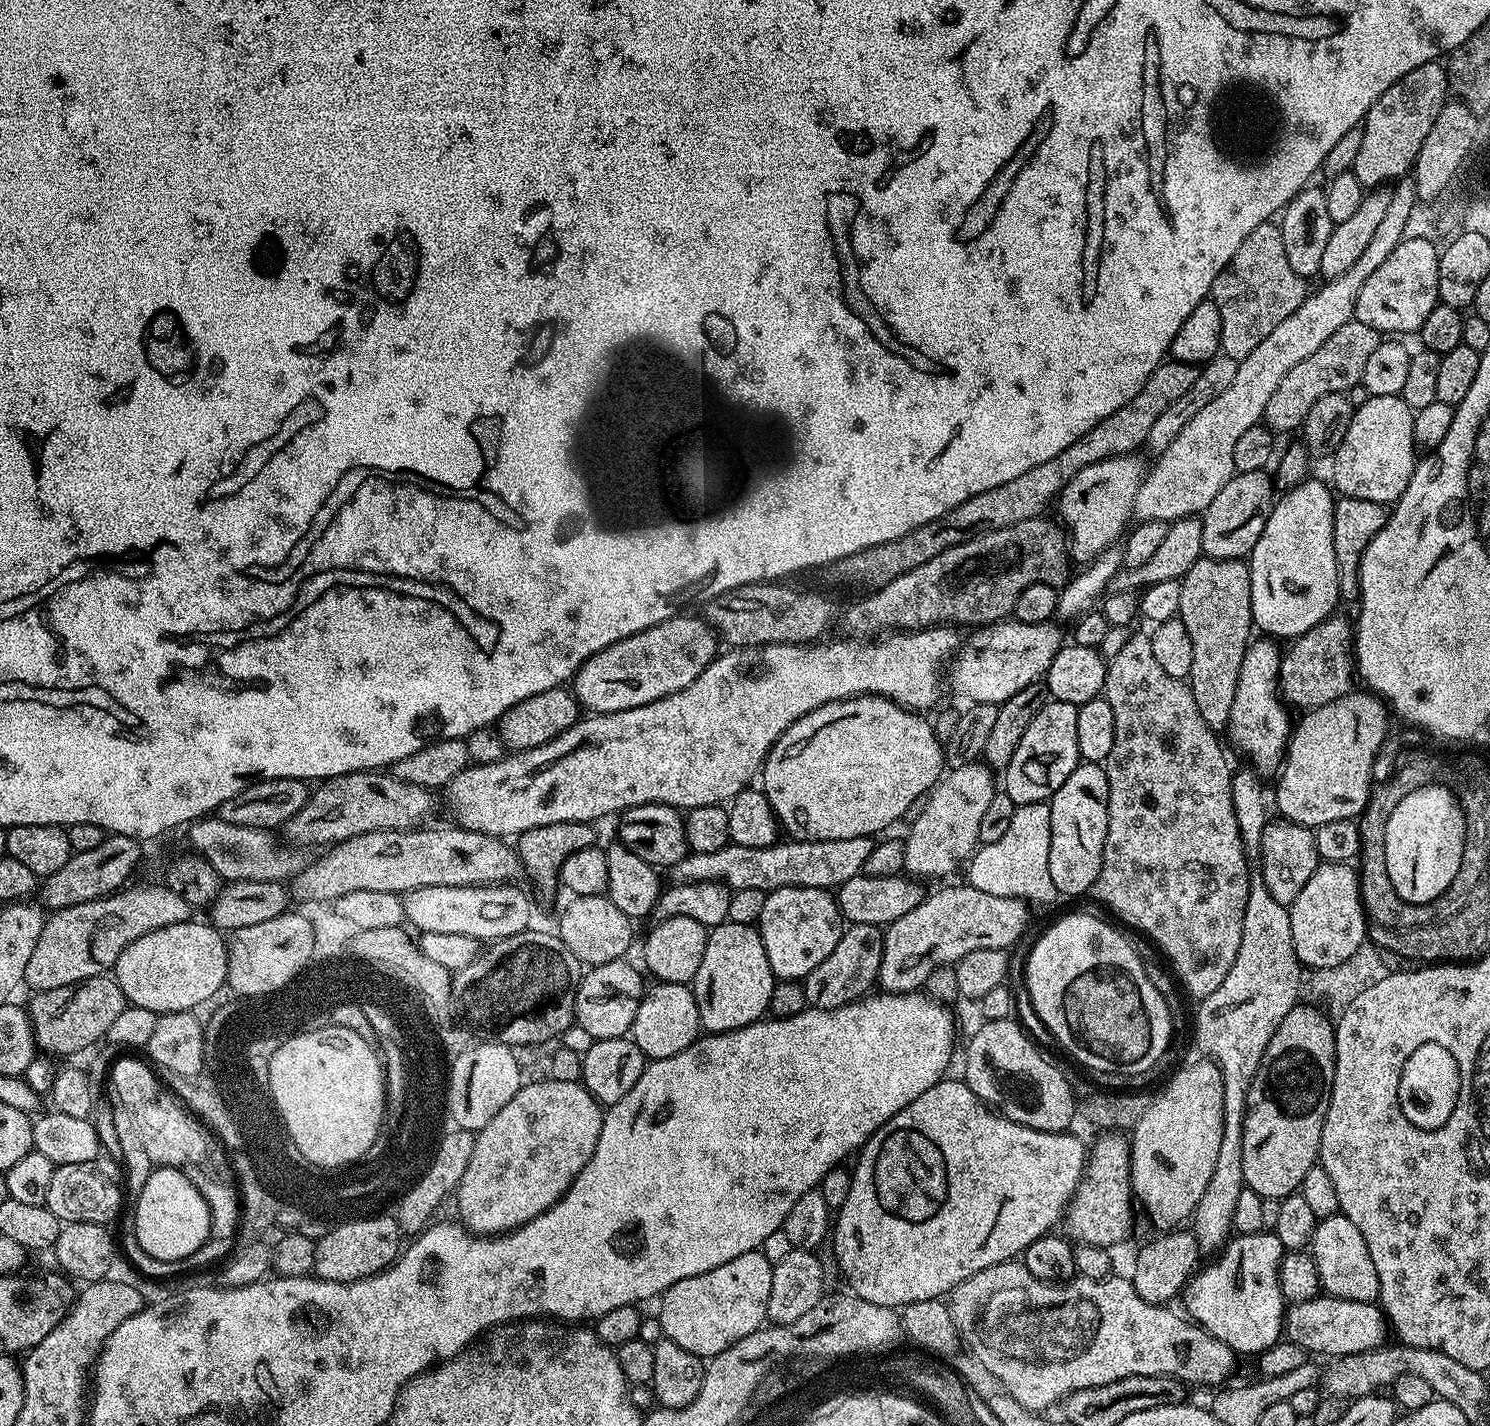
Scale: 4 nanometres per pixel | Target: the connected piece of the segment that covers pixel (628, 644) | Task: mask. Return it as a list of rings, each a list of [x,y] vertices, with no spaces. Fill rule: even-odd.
[[[676,615],[671,616],[670,621],[671,624],[667,624],[664,620],[645,632],[614,642],[609,648],[603,648],[601,652],[594,654],[587,662],[580,665],[574,675],[574,683],[576,682],[574,697],[577,705],[581,709],[588,708],[584,710],[592,714],[621,712],[681,692],[683,688],[690,686],[690,682],[694,682],[698,674],[702,674],[702,670],[706,670],[708,663],[717,659],[717,656],[712,652],[712,640],[708,637],[708,630],[704,631],[700,624],[690,620],[680,620]]]

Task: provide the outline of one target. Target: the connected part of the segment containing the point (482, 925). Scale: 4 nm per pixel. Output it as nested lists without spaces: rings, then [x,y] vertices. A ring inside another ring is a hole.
[[[426,886],[403,893],[404,919],[421,933],[466,934],[481,942],[504,940],[528,928],[528,900],[516,888],[508,886]]]

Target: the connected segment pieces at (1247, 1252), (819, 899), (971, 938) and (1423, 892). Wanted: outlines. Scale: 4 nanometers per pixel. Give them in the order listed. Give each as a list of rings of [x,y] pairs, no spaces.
[[[1268,1230],[1229,1239],[1219,1253],[1220,1261],[1201,1280],[1193,1279],[1187,1285],[1187,1315],[1237,1354],[1259,1354],[1279,1344],[1286,1328],[1286,1301],[1279,1282],[1285,1252],[1279,1238]]]
[[[790,886],[775,888],[766,895],[766,906],[758,921],[758,931],[770,958],[770,970],[777,981],[797,980],[804,977],[838,946],[846,921],[840,911],[837,897],[826,888]]]
[[[971,886],[964,888],[944,888],[941,892],[925,895],[924,900],[910,914],[902,914],[893,924],[887,925],[884,932],[884,954],[878,977],[881,989],[888,992],[913,992],[927,985],[928,975],[941,966],[951,965],[961,960],[970,950],[987,948],[1011,949],[1011,944],[1020,940],[1020,935],[1028,928],[1029,905],[1018,897],[996,897],[983,893]]]
[[[1437,782],[1421,784],[1419,788],[1410,790],[1410,794],[1406,794],[1406,798],[1402,798],[1390,814],[1384,837],[1386,871],[1398,896],[1408,904],[1427,905],[1437,900],[1454,880],[1465,843],[1464,809],[1460,807],[1457,793],[1451,787]]]

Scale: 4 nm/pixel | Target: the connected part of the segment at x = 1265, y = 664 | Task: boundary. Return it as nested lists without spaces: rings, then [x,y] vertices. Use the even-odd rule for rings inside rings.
[[[1253,639],[1244,652],[1226,732],[1229,732],[1233,742],[1242,751],[1248,753],[1256,767],[1270,768],[1274,764],[1279,765],[1286,756],[1290,741],[1290,724],[1288,728],[1288,712],[1284,709],[1285,701],[1278,687],[1282,650],[1280,652],[1279,646],[1276,645],[1279,643],[1275,639],[1260,639],[1264,640]]]

